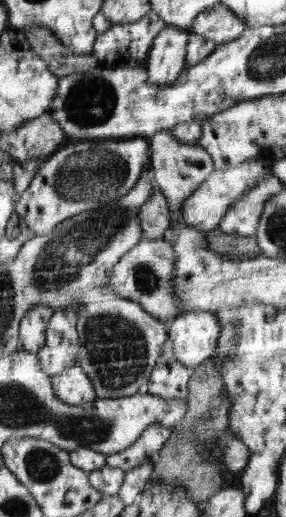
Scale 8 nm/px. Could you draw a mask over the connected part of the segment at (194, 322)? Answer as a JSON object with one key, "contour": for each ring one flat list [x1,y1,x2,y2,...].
{"contour":[[184,313,174,318,168,335,168,349,173,358,184,366,196,368,208,361,219,349,222,324,214,313]]}

